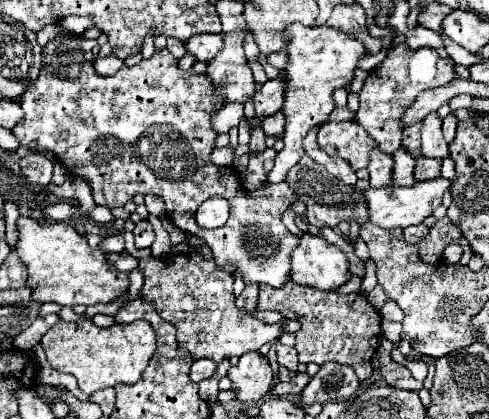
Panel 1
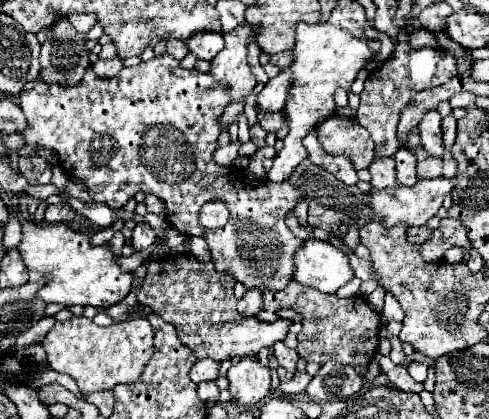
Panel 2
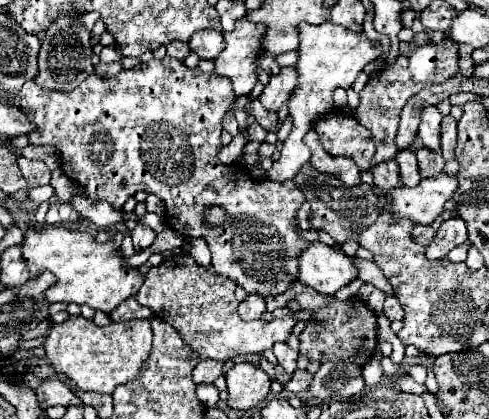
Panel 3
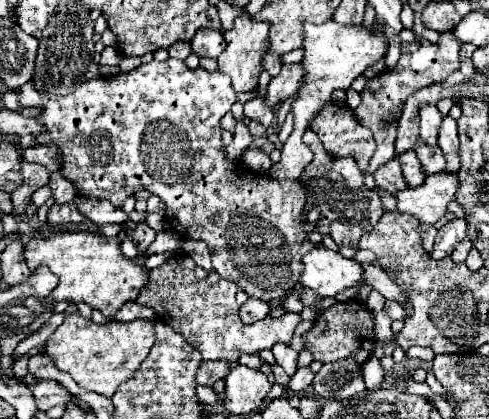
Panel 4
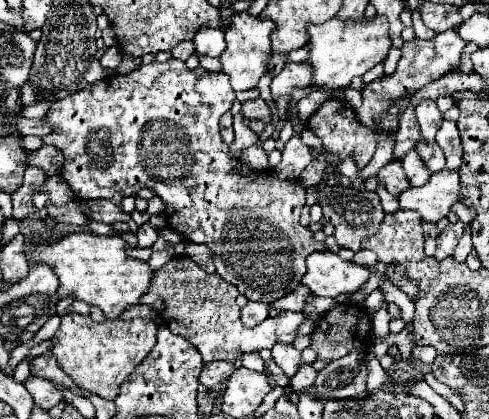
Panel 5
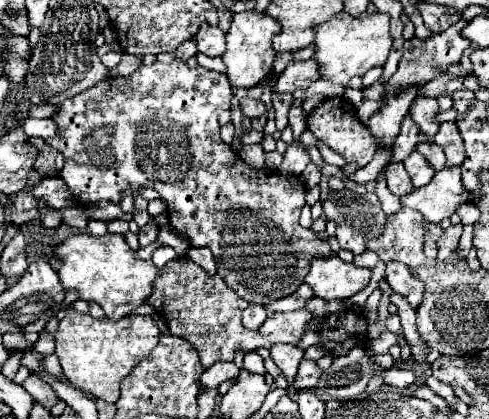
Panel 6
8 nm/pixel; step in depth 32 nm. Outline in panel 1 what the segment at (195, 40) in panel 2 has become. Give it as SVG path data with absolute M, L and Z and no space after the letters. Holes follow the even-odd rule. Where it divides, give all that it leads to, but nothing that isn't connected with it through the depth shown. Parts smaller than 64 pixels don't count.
M200 34L192 36L186 44L186 52L200 62L210 62L222 50L222 34Z

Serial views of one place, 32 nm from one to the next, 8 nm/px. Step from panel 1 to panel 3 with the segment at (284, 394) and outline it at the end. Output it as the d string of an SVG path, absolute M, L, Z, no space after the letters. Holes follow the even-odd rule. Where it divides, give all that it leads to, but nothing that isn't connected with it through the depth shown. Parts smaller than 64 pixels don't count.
M296 370L294 378L284 384L284 390L298 394L298 392L304 392L308 388L308 384L310 384L310 374L306 370Z

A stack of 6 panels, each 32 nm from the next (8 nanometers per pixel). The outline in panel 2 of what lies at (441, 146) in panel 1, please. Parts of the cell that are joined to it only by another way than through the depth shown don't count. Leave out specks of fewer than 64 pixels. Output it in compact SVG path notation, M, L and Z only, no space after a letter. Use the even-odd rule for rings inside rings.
M436 110L426 112L426 116L420 122L420 138L422 138L422 148L430 156L444 156L444 142L442 142L442 118Z

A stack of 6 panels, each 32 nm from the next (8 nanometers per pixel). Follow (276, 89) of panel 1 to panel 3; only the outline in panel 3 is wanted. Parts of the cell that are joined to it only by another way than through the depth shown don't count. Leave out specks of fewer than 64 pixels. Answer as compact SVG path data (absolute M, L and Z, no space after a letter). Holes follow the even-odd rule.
M288 66L288 68L282 68L280 74L270 78L268 86L262 90L258 100L262 102L264 108L278 112L294 88L296 88L296 72L292 66Z

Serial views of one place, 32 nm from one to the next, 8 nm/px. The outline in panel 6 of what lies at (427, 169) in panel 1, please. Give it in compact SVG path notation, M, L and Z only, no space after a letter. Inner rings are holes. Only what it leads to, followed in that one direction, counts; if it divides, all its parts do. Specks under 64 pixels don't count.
M420 142L420 144L416 146L416 150L426 158L426 162L428 162L436 172L444 168L446 156L444 156L444 152L442 152L442 148L440 148L438 144L434 144L434 142Z

